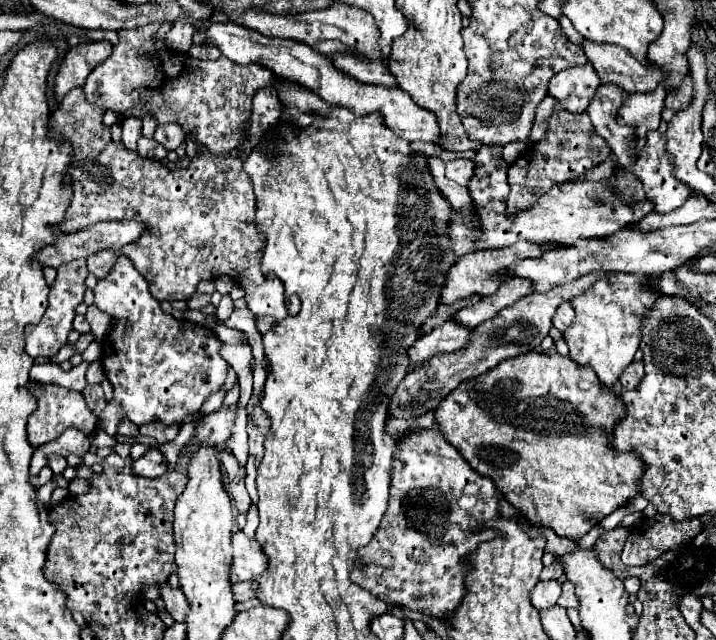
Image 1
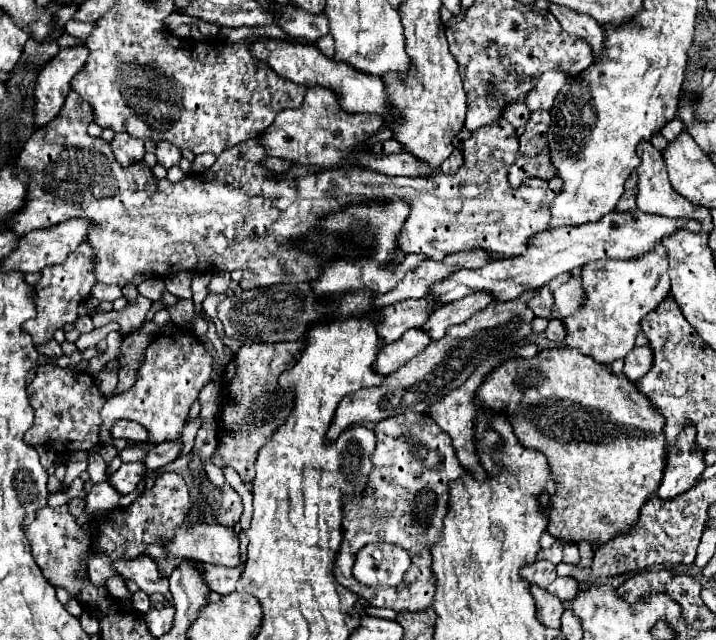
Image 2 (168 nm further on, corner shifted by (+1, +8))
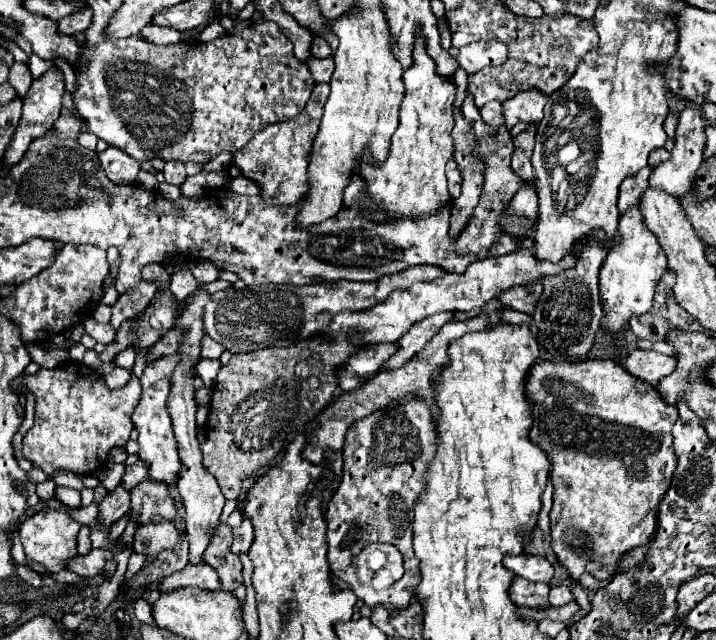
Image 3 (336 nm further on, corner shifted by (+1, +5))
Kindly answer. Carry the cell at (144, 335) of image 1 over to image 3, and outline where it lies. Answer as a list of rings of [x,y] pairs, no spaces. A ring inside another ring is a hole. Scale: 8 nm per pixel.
[[[164,356],[144,368],[140,376],[142,398],[132,414],[134,428],[138,430],[138,458],[148,464],[148,476],[156,482],[164,482],[166,486],[174,486],[178,482],[178,474],[182,466],[182,462],[178,460],[174,432],[170,428],[170,414],[166,412],[166,396],[170,394],[170,372],[174,370],[174,364],[176,364],[176,356]]]

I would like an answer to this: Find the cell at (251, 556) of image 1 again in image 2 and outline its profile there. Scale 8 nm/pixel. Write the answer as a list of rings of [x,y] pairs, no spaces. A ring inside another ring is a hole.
[[[204,523],[192,527],[178,527],[170,545],[164,547],[172,557],[188,557],[200,563],[238,567],[240,565],[240,539],[234,527]]]

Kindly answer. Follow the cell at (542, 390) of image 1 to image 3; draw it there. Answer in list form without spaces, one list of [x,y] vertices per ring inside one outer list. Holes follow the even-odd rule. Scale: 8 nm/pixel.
[[[614,360],[540,362],[532,366],[526,378],[526,394],[534,400],[530,440],[552,458],[552,552],[572,580],[580,580],[588,572],[598,580],[610,582],[620,568],[622,556],[648,544],[656,532],[658,506],[676,468],[670,434],[678,418],[676,406],[668,404],[654,386],[634,378]]]

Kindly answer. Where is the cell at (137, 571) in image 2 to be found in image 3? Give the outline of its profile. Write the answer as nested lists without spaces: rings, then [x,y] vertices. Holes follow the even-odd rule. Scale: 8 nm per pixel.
[[[92,548],[88,554],[84,556],[74,556],[72,560],[66,562],[66,570],[76,572],[78,576],[96,576],[104,570],[108,562],[108,552],[104,552],[102,548]]]

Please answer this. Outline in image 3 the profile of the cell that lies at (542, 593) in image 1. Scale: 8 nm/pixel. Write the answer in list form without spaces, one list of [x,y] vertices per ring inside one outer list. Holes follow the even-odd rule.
[[[530,554],[504,556],[502,564],[516,576],[522,576],[532,582],[550,582],[550,578],[554,576],[554,568],[544,556],[530,556]]]

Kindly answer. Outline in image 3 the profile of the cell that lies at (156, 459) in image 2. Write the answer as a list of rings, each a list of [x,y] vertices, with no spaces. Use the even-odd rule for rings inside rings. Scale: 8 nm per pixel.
[[[136,462],[136,464],[132,464],[132,466],[126,466],[126,472],[124,472],[124,476],[122,476],[122,488],[132,490],[132,488],[134,488],[136,484],[140,484],[144,478],[148,478],[148,476],[146,476],[146,464]]]

